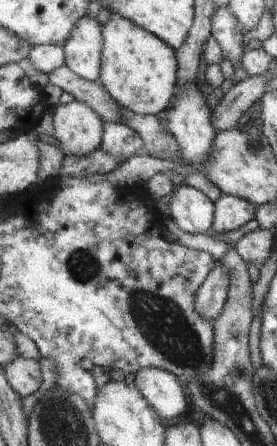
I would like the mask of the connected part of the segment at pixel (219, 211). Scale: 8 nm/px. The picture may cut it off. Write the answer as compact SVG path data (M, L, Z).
M224 194L215 202L215 205L216 215L213 229L217 235L241 229L243 225L255 219L255 212L258 209L251 201L231 194Z

